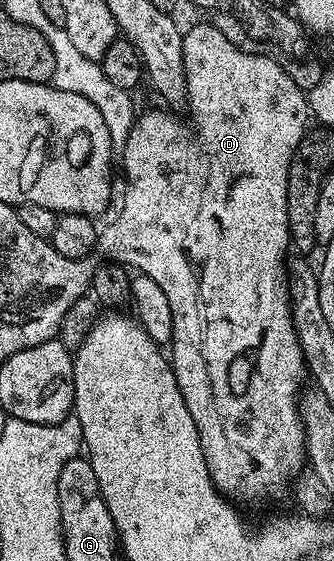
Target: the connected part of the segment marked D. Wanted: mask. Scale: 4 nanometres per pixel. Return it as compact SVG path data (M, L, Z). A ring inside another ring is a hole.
M212 22L205 24L197 24L190 32L186 31L183 35L183 62L185 63L185 81L187 82L187 109L193 115L193 128L197 132L192 132L187 125L181 120L176 120L169 112L145 112L143 111L136 117L133 124L133 129L127 134L125 145L119 150L119 168L125 171L125 197L121 200L121 209L117 212L117 217L110 222L106 228L102 227L99 232L99 252L109 256L110 261L116 262L122 266L130 266L134 264L137 267L138 273L151 277L159 287L162 288L163 294L167 294L167 302L171 302L171 322L173 323L173 338L171 341L171 363L173 365L173 373L179 382L179 390L183 394L183 402L187 402L187 410L191 410L191 418L195 418L195 430L199 430L199 442L203 446L203 458L207 462L207 470L211 474L211 482L217 487L218 492L225 497L226 500L234 505L242 506L241 504L261 504L264 500L281 500L294 487L294 483L301 476L303 469L307 464L307 424L303 419L302 409L299 407L299 393L302 391L301 379L307 376L307 367L305 365L305 352L301 348L301 340L297 336L297 325L293 322L293 305L291 303L291 293L289 290L289 282L287 279L287 255L285 251L290 251L291 241L289 239L289 223L287 222L287 194L289 193L289 162L292 160L295 150L299 146L299 142L305 137L307 125L310 123L311 113L309 110L309 102L306 93L302 91L292 75L281 64L276 64L269 56L260 56L257 52L244 52L241 48L236 48L229 41L230 37L226 33L221 32Z

